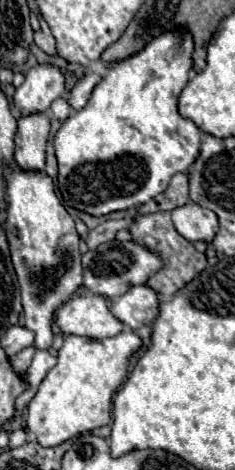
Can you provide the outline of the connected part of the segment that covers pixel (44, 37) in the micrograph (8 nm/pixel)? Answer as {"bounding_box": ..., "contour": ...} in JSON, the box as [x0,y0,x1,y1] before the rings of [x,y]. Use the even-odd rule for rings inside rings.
{"bounding_box":[35,18,55,54],"contour":[[[41,18],[39,20],[39,24],[41,24],[41,30],[39,32],[35,32],[35,44],[43,50],[43,52],[47,52],[47,54],[55,54],[55,42],[53,42],[53,36],[51,36],[51,30],[47,28],[47,22]]]}

